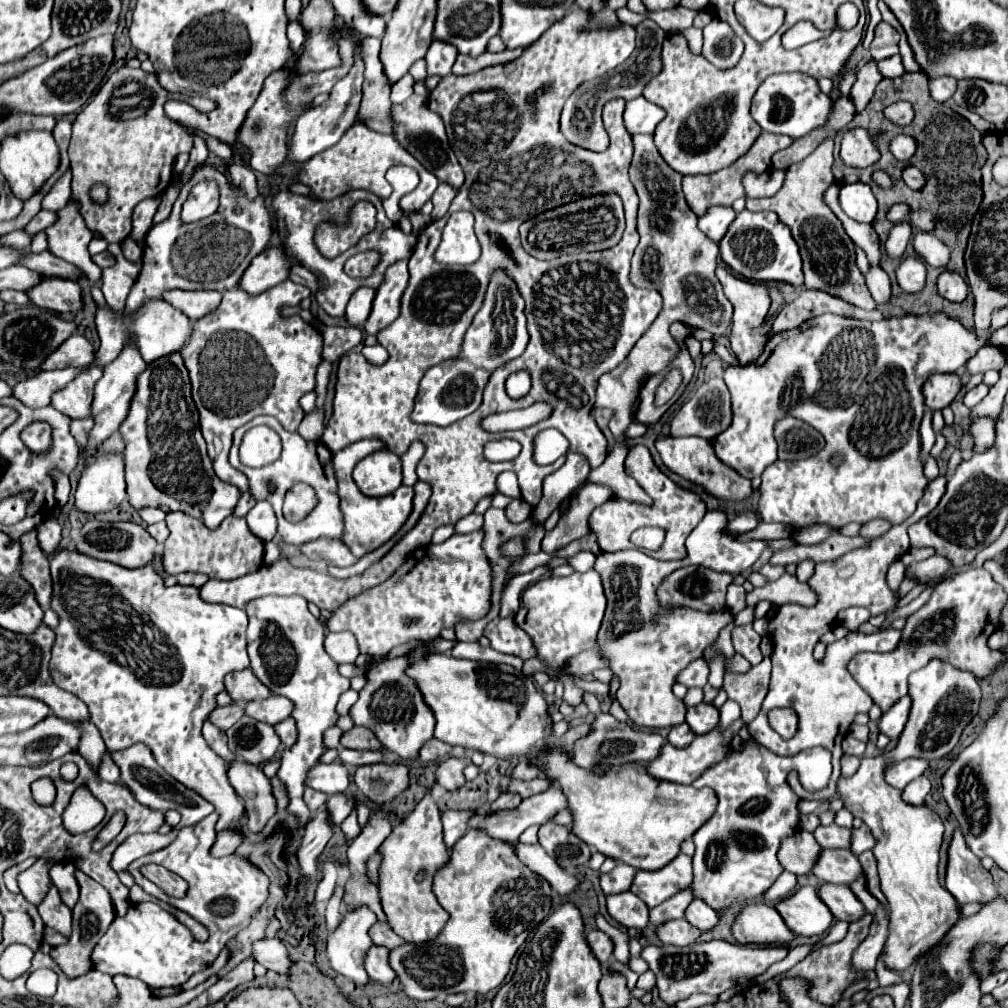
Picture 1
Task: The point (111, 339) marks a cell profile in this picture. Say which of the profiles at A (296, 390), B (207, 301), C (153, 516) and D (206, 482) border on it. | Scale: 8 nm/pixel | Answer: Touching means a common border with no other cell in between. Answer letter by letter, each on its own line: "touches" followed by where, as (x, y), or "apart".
A: touches (189, 338)
B: touches (177, 309)
C: apart
D: touches (163, 356)

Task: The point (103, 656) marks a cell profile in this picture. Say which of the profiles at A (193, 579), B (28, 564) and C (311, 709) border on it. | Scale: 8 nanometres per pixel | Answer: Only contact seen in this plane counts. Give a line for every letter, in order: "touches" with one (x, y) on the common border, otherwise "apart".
A: touches (178, 584)
B: touches (51, 581)
C: touches (245, 637)

